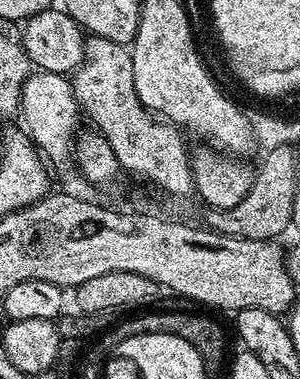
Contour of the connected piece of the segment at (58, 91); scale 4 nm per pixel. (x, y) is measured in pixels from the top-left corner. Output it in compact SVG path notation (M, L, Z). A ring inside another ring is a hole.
M29 72L20 96L19 124L33 145L40 150L49 166L64 165L73 160L74 142L78 137L76 128L82 120L79 103L72 93L71 80L63 73Z

